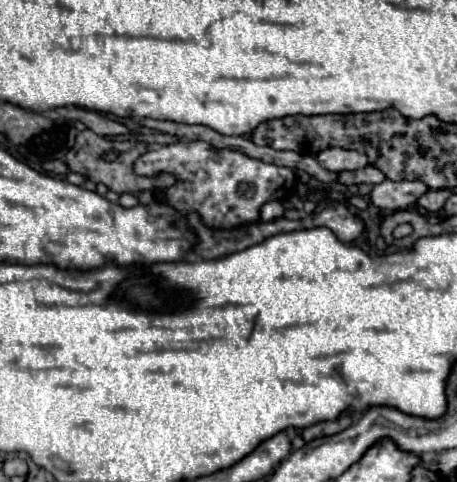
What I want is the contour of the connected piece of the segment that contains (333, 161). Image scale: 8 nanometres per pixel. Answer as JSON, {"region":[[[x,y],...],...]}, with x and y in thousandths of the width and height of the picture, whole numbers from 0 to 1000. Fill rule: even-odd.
{"region":[[[718,307],[696,320],[696,336],[726,357],[753,357],[753,353],[783,353],[805,344],[801,320],[748,311],[748,307]]]}

